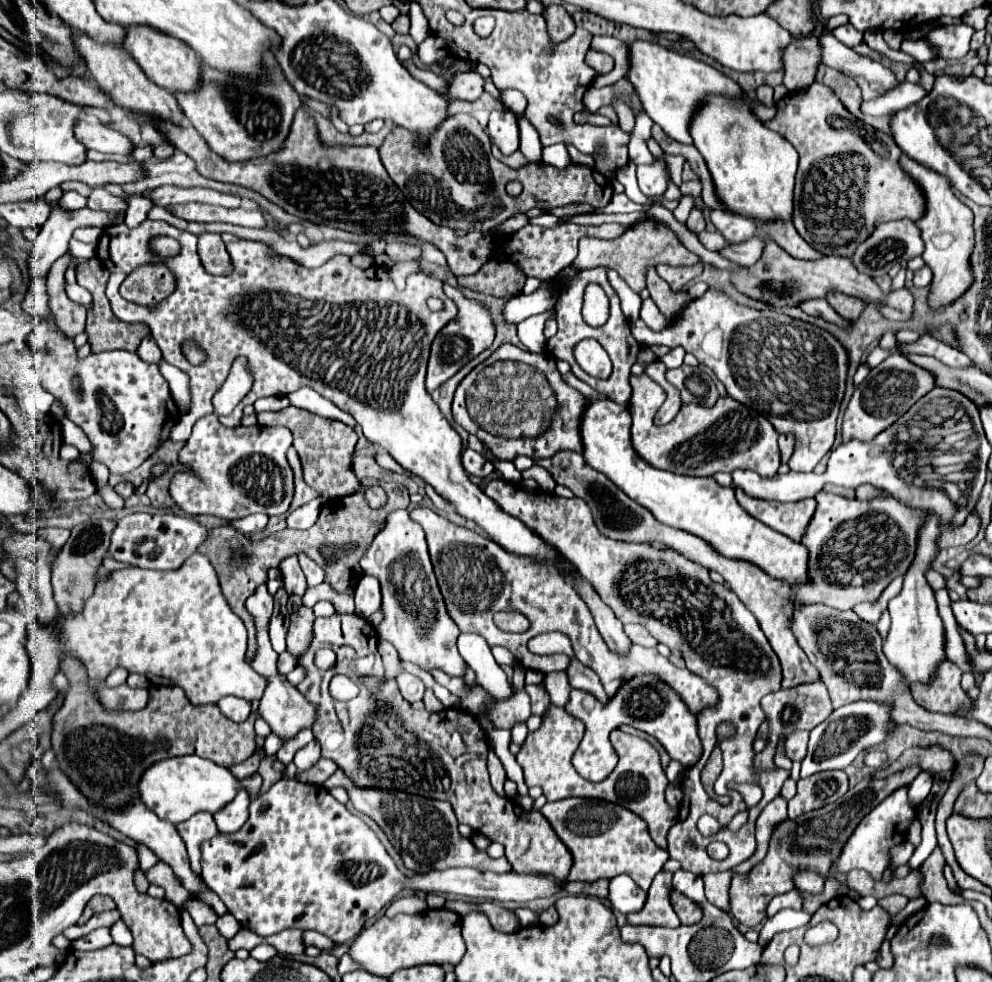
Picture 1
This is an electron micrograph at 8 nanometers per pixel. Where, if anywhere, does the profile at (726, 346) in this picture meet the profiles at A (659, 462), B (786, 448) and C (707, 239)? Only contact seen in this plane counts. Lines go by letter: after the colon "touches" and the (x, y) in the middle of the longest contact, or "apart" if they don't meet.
A: touches (756, 411)
B: touches (793, 444)
C: apart

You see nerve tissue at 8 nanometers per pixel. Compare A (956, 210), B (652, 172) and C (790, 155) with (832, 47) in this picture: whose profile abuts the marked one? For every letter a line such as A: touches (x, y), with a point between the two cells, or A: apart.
A: apart
B: apart
C: apart

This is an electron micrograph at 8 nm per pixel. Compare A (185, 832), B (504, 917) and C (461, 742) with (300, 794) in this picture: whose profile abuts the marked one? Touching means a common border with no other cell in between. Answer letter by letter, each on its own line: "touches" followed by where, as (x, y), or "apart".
A: touches (201, 851)
B: touches (489, 900)
C: touches (538, 874)

